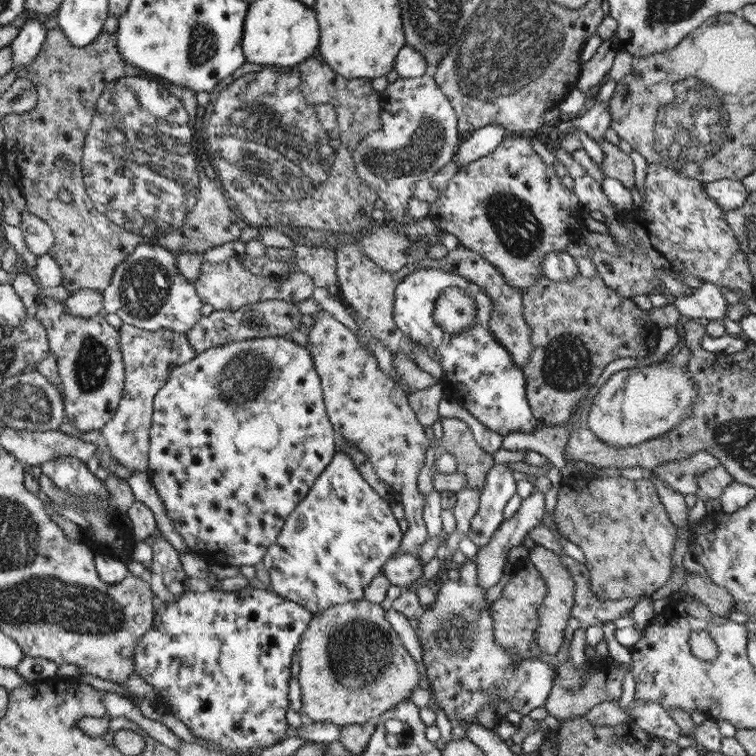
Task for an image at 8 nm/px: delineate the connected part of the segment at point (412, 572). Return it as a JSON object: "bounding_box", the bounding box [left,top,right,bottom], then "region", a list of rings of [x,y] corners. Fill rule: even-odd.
{"bounding_box":[382,550,423,589],"region":[[[418,550],[414,553],[396,552],[384,563],[382,572],[388,576],[392,586],[406,589],[422,578],[423,568]]]}

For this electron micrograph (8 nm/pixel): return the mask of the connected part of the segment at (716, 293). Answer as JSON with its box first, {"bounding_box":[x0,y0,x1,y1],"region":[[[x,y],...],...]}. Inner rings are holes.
{"bounding_box":[674,280,743,336],"region":[[[702,280],[701,286],[694,288],[694,292],[690,296],[676,297],[674,306],[678,309],[682,320],[723,321],[730,336],[743,336],[740,323],[732,321],[726,315],[728,303],[724,299],[722,291],[708,280]]]}

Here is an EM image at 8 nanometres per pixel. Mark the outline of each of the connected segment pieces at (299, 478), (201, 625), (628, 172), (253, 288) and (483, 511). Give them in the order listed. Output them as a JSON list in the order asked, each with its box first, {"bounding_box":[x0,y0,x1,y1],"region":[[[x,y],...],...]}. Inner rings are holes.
[{"bounding_box":[146,336,337,566],"region":[[[270,336],[233,341],[214,345],[197,354],[190,362],[171,370],[166,384],[158,390],[153,400],[150,427],[150,450],[146,474],[158,492],[166,516],[172,520],[174,530],[184,538],[192,551],[198,553],[209,565],[256,566],[261,562],[268,547],[278,538],[284,521],[296,505],[310,491],[316,478],[323,474],[336,454],[337,433],[330,422],[323,401],[321,378],[307,347],[293,342],[288,336]]]},{"bounding_box":[132,586,312,755],"region":[[[248,586],[235,591],[224,591],[216,588],[211,588],[205,592],[184,591],[172,603],[170,601],[157,603],[152,627],[136,641],[132,655],[133,672],[148,683],[158,694],[158,697],[162,697],[165,701],[166,711],[171,711],[178,720],[182,720],[196,738],[204,740],[204,742],[214,742],[220,747],[220,751],[229,755],[234,755],[235,751],[236,755],[244,755],[244,752],[249,750],[260,752],[262,749],[271,748],[287,737],[289,724],[286,716],[290,707],[289,682],[292,677],[292,656],[294,656],[296,646],[299,646],[301,634],[307,629],[308,623],[311,621],[311,616],[312,612],[307,608],[282,598],[274,591],[268,591],[268,589],[256,589]]]},{"bounding_box":[597,138,635,190],"region":[[[606,138],[600,139],[597,143],[604,154],[602,168],[604,168],[605,177],[620,180],[622,185],[630,190],[635,181],[634,165],[630,155],[624,153],[617,145],[607,141]]]},{"bounding_box":[195,258,315,311],"region":[[[228,258],[225,262],[203,262],[195,289],[203,305],[210,305],[215,311],[235,311],[250,303],[261,303],[270,299],[292,303],[312,298],[315,284],[304,272],[294,272],[281,278],[258,277],[245,269],[240,258]]]},{"bounding_box":[468,464,516,548],"region":[[[495,464],[484,479],[478,512],[472,517],[468,538],[478,548],[486,547],[500,523],[506,503],[516,494],[516,480],[506,464]]]}]

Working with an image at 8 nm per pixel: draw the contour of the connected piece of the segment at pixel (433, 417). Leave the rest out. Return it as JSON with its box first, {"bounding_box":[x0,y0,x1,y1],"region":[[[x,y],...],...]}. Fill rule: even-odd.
{"bounding_box":[407,382,444,428],"region":[[[440,382],[424,390],[412,391],[412,394],[407,397],[422,427],[430,428],[438,420],[438,402],[443,397],[444,391]]]}

